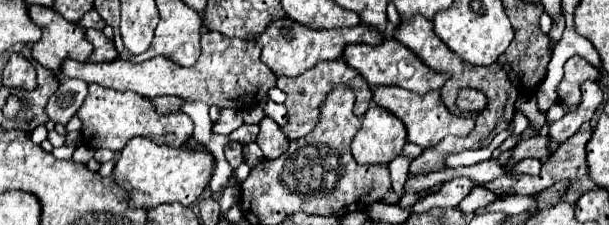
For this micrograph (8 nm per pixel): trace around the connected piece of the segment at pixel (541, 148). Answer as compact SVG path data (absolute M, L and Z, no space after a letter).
M536 135L536 137L528 139L528 141L518 143L518 145L513 148L513 153L508 161L508 165L514 165L516 161L526 159L526 157L534 157L534 159L544 161L548 155L550 155L550 149L548 149L548 137Z

